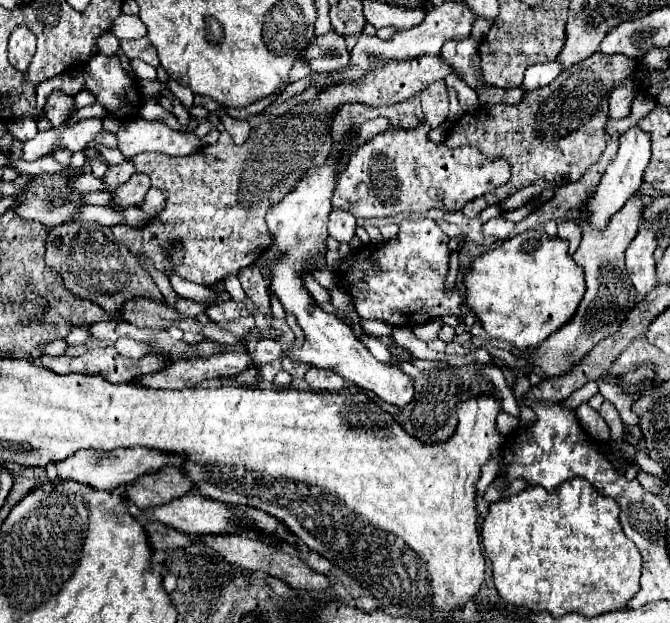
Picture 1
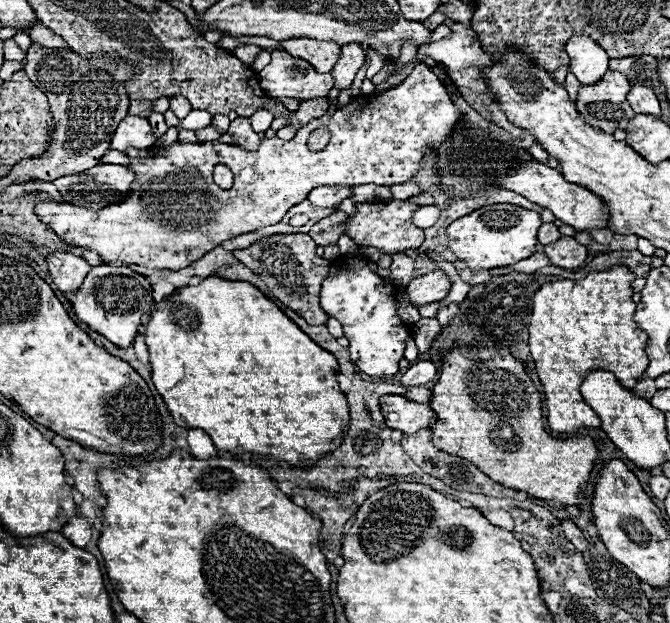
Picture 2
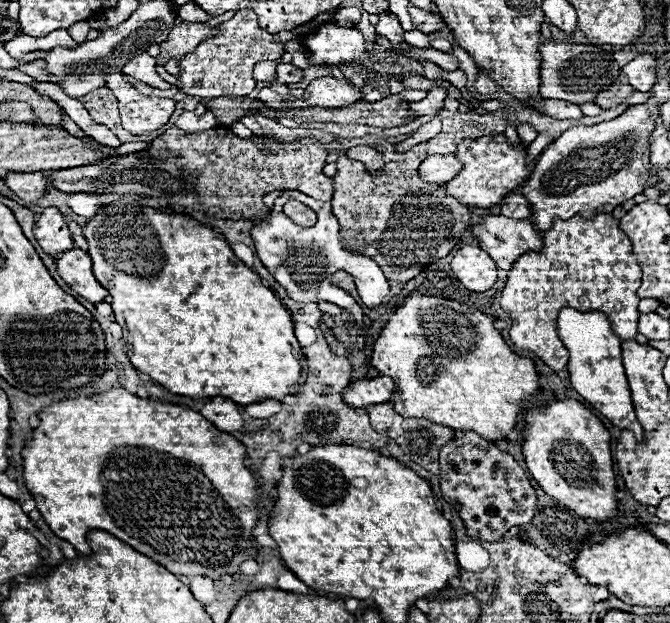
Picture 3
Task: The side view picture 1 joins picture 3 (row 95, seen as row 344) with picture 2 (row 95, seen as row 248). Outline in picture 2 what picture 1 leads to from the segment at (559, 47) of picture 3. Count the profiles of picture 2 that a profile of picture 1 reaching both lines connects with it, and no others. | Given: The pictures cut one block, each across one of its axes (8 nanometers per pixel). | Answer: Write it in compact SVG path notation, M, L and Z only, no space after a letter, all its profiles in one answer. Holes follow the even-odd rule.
M608 70L600 82L580 86L576 108L590 126L614 134L618 128L624 130L634 116L634 110L626 102L628 90L628 78L620 72Z

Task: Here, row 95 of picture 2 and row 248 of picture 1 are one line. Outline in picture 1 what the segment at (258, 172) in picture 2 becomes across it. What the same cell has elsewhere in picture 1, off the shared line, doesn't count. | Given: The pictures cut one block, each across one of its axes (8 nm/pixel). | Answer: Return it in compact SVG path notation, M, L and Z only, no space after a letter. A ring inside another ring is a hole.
M422 218L416 222L404 220L400 224L400 232L394 240L388 240L384 244L372 246L372 248L362 248L362 254L356 252L352 260L342 262L342 272L340 272L340 288L350 294L354 308L362 318L380 318L386 320L394 326L410 326L418 322L428 322L432 318L440 318L446 314L460 314L460 304L462 298L456 290L446 292L444 290L444 280L448 272L448 236L438 228L438 224L432 218Z

